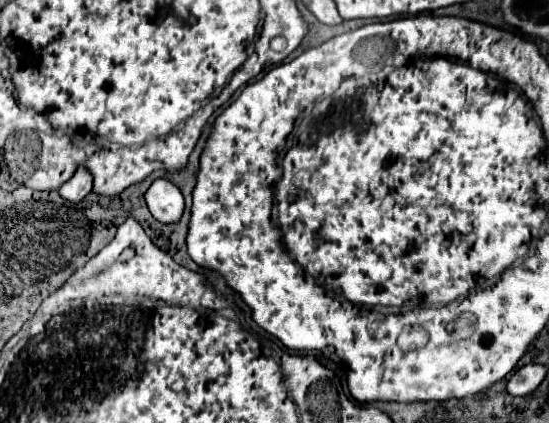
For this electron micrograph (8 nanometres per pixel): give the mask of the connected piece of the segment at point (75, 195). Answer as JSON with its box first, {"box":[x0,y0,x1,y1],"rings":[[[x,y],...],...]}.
{"box":[59,167,93,203],"rings":[[[79,167],[75,175],[69,179],[69,183],[63,183],[59,189],[59,195],[63,199],[69,199],[71,203],[81,203],[85,195],[89,195],[93,189],[93,177],[85,167]]]}

